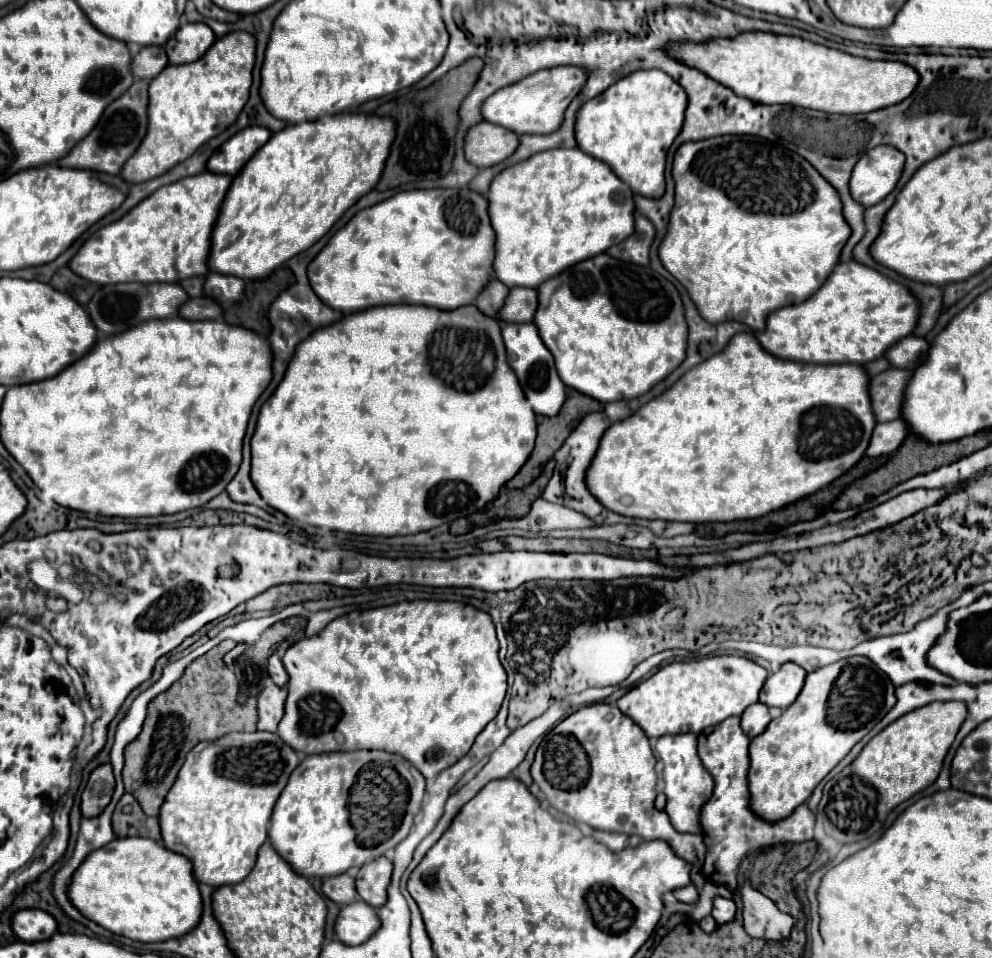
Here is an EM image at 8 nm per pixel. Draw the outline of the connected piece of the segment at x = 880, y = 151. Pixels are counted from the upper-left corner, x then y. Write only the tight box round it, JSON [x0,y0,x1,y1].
[851,146,905,208]

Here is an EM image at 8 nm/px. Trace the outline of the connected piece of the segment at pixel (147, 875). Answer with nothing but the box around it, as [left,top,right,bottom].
[69,838,201,942]

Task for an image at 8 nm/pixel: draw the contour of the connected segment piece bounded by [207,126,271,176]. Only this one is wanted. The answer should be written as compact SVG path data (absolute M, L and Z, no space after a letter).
M247 126L229 138L217 154L211 156L207 168L217 174L237 176L247 160L269 140L271 130L265 126Z

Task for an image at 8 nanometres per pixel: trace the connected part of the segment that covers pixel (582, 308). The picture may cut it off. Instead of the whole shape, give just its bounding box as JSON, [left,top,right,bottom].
[535,254,687,404]

